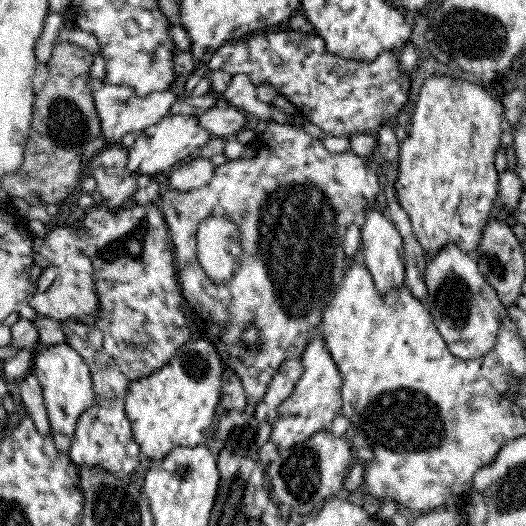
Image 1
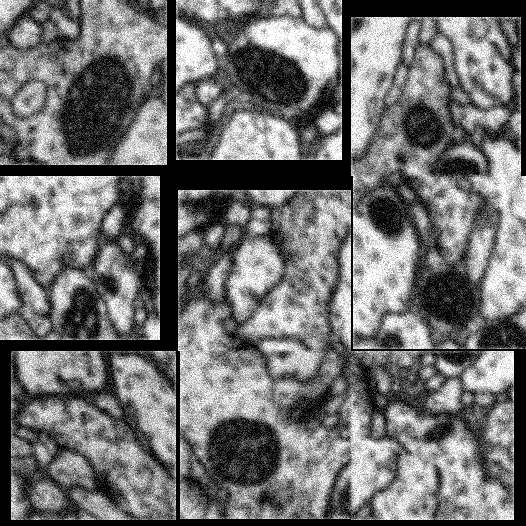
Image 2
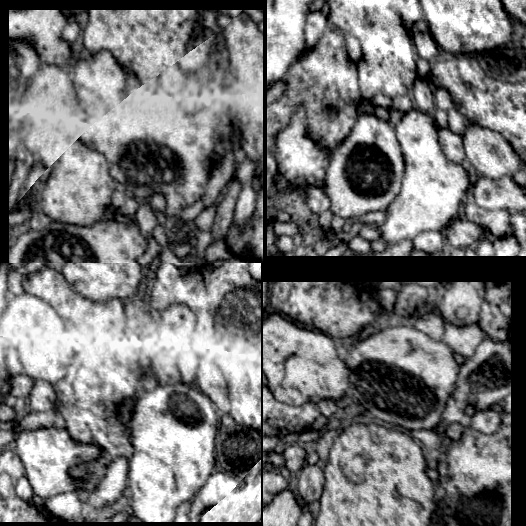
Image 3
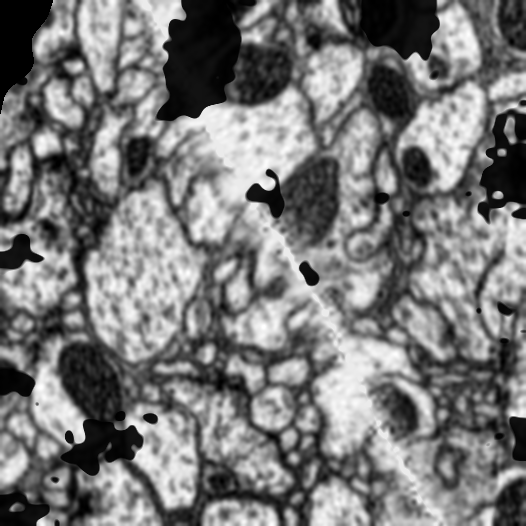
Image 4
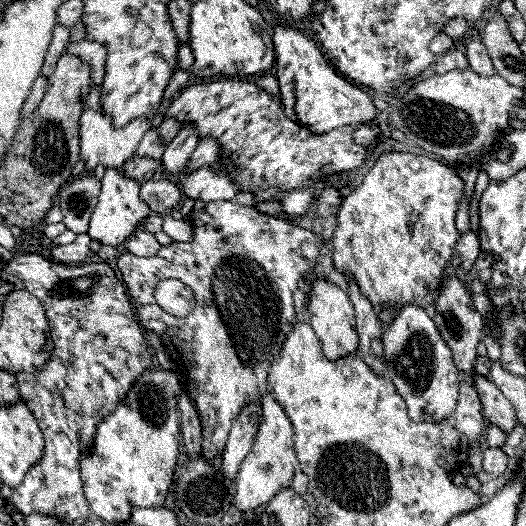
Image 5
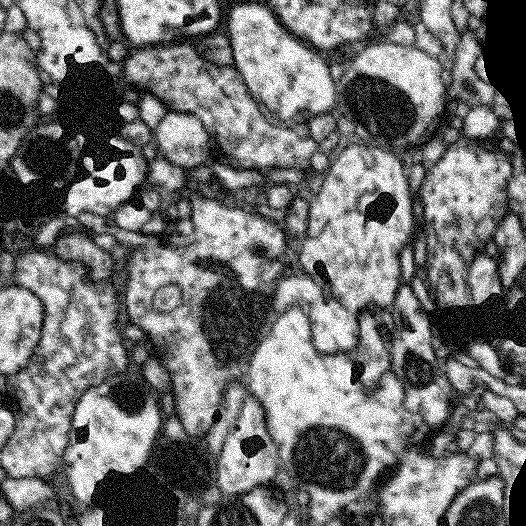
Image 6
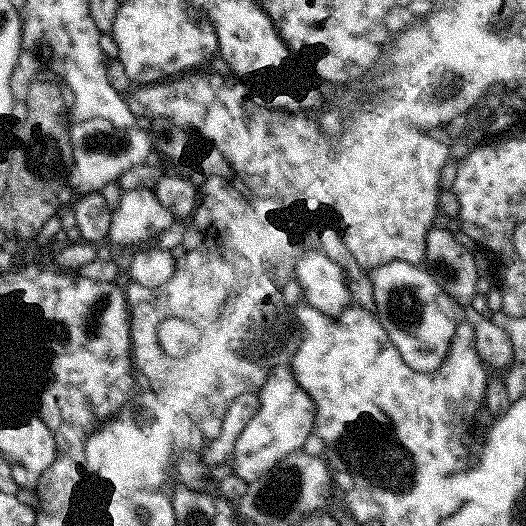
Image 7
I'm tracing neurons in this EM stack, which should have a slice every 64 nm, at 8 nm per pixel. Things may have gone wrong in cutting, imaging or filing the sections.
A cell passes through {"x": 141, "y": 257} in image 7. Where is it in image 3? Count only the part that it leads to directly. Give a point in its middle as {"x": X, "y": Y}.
{"x": 462, "y": 233}

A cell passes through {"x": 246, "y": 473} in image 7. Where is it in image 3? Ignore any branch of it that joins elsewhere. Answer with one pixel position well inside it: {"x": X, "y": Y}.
{"x": 78, "y": 192}

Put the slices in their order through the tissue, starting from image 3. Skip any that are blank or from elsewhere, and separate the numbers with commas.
3, 4, 6, 2, 5, 1, 7

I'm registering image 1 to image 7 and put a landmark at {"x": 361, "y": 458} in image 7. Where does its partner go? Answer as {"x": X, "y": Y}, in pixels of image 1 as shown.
{"x": 383, "y": 431}

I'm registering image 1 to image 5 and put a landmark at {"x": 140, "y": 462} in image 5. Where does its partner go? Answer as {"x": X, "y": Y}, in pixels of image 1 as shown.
{"x": 185, "y": 409}

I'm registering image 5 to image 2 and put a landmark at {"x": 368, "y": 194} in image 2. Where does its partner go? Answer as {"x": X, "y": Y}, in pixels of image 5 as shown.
{"x": 139, "y": 386}

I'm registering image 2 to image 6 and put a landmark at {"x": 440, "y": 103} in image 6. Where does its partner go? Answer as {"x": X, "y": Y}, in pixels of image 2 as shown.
{"x": 332, "y": 78}

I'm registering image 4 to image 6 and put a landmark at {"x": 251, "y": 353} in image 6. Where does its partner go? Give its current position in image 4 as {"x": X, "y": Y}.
{"x": 300, "y": 172}

